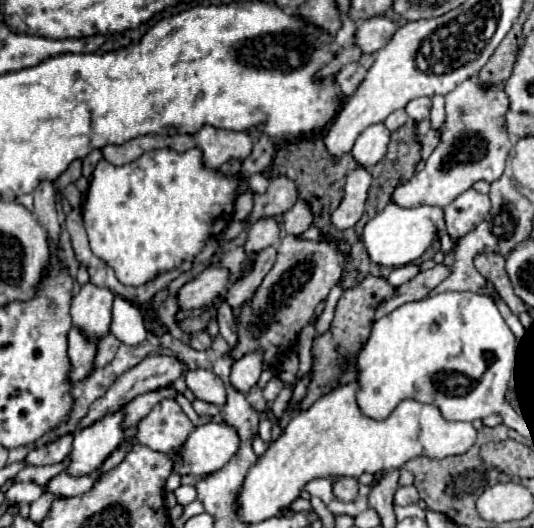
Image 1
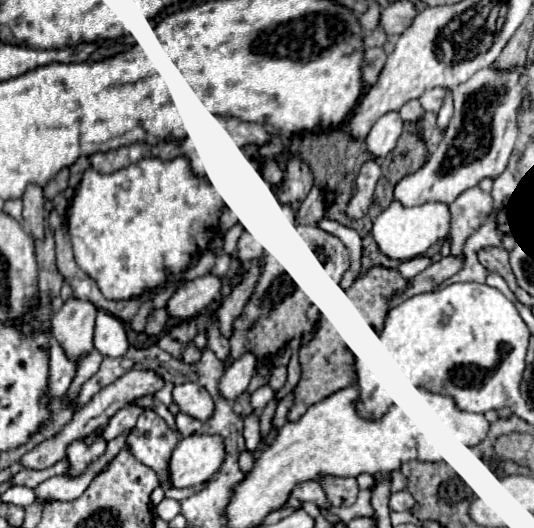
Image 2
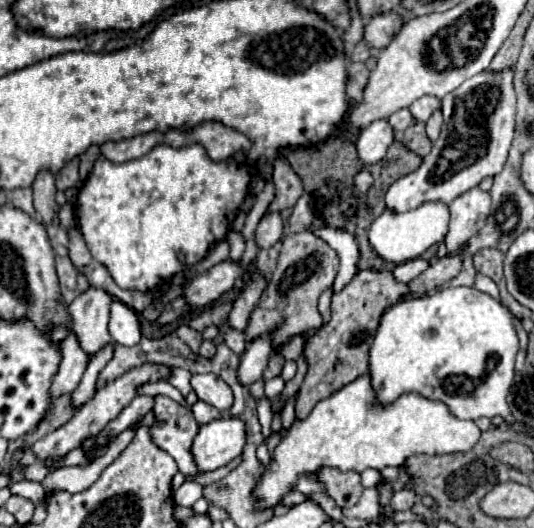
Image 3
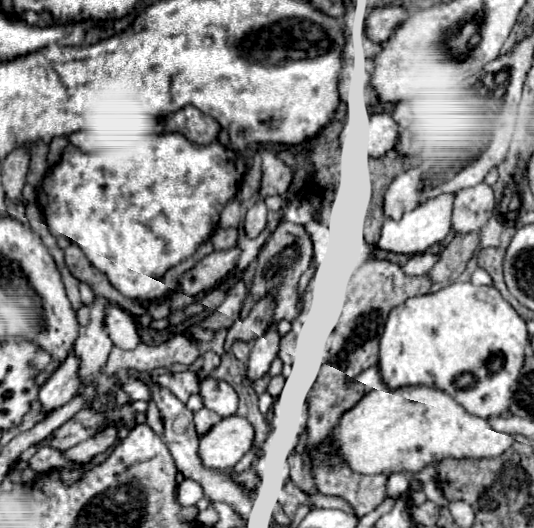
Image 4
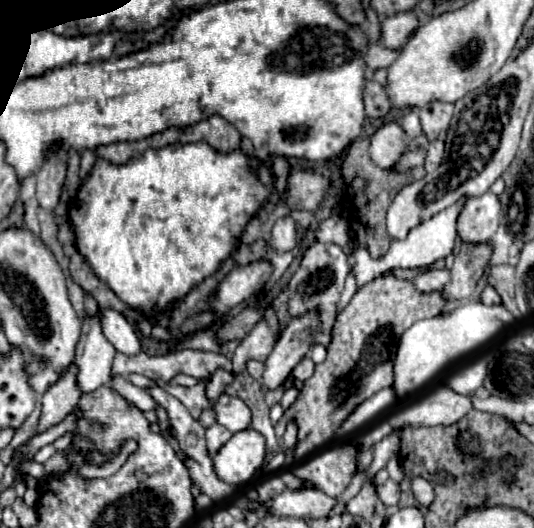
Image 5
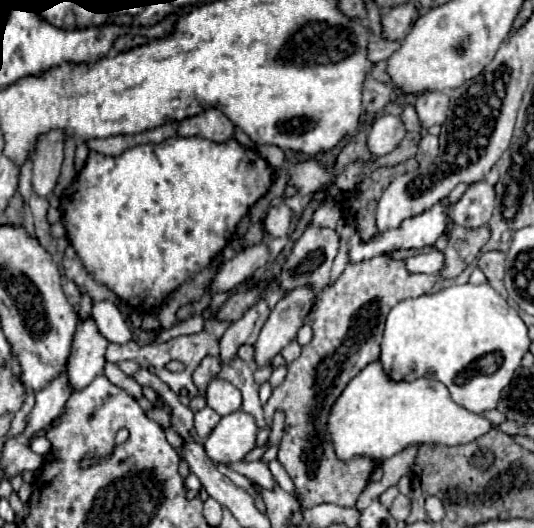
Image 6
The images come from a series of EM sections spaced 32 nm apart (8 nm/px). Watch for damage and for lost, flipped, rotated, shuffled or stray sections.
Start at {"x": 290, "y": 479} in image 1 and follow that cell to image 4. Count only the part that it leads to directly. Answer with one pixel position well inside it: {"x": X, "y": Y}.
{"x": 387, "y": 434}

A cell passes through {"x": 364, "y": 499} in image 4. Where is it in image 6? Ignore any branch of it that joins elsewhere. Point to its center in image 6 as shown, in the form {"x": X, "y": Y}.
{"x": 347, "y": 327}

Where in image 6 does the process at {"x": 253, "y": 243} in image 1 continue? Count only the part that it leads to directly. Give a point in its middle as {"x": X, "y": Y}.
{"x": 278, "y": 224}

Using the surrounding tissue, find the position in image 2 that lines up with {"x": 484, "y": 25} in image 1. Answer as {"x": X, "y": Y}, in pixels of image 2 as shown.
{"x": 496, "y": 16}

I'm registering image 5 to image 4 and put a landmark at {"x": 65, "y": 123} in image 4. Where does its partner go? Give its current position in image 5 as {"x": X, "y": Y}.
{"x": 96, "y": 137}

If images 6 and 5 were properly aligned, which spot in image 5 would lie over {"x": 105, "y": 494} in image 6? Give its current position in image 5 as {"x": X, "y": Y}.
{"x": 113, "y": 506}

